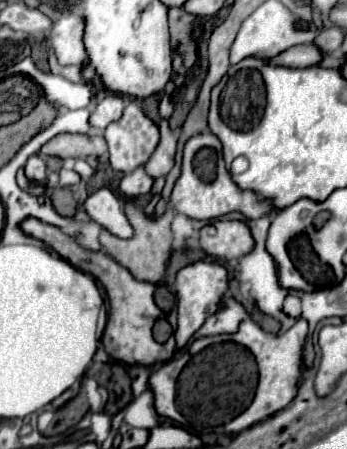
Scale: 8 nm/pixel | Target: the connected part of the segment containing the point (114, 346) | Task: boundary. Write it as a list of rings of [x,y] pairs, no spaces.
[[[29,217],[27,221],[23,221],[23,231],[29,233],[31,237],[43,241],[45,245],[49,245],[53,251],[57,251],[65,261],[69,261],[71,265],[75,265],[77,269],[93,275],[105,289],[107,297],[109,297],[109,319],[107,319],[107,327],[105,333],[101,337],[101,343],[105,347],[105,351],[111,355],[111,359],[121,361],[125,365],[145,365],[151,367],[155,363],[165,363],[173,357],[175,353],[175,341],[167,341],[165,345],[155,343],[151,331],[157,319],[163,317],[163,311],[155,305],[153,293],[155,293],[155,285],[153,283],[145,283],[145,281],[137,281],[127,269],[123,269],[115,259],[111,259],[107,253],[93,253],[93,251],[85,251],[81,249],[81,245],[65,235],[59,227],[41,223],[39,219]]]

